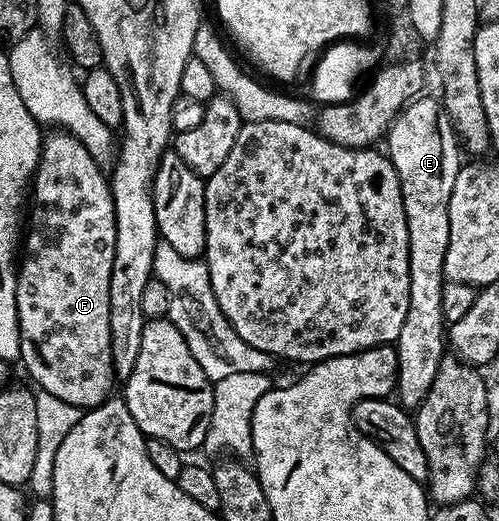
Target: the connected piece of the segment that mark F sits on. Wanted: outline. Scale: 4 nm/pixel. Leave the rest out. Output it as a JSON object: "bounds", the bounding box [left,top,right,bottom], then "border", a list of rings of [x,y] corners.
{"bounds":[16,130,118,410],"border":[[[52,130],[43,137],[40,145],[40,161],[36,164],[36,175],[30,184],[30,212],[32,208],[32,221],[26,224],[26,248],[28,244],[28,253],[23,253],[22,259],[18,264],[16,273],[16,305],[18,306],[18,326],[20,327],[20,360],[26,371],[32,375],[31,383],[41,392],[54,394],[54,398],[62,398],[62,402],[70,402],[70,406],[78,406],[81,410],[96,408],[103,404],[105,400],[113,395],[112,383],[118,380],[114,366],[112,365],[112,355],[110,354],[110,270],[114,270],[114,242],[116,241],[116,215],[114,214],[114,202],[112,201],[112,186],[106,172],[103,172],[101,165],[93,159],[92,155],[76,138],[63,130]]]}

